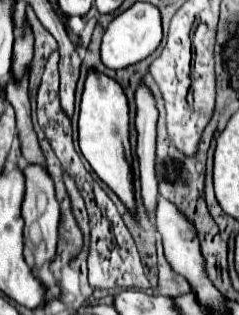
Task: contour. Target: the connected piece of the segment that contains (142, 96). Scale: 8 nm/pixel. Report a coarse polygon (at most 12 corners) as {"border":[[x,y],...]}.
{"border":[[136,88],[136,130],[142,198],[152,216],[158,198],[154,172],[156,104]]}

